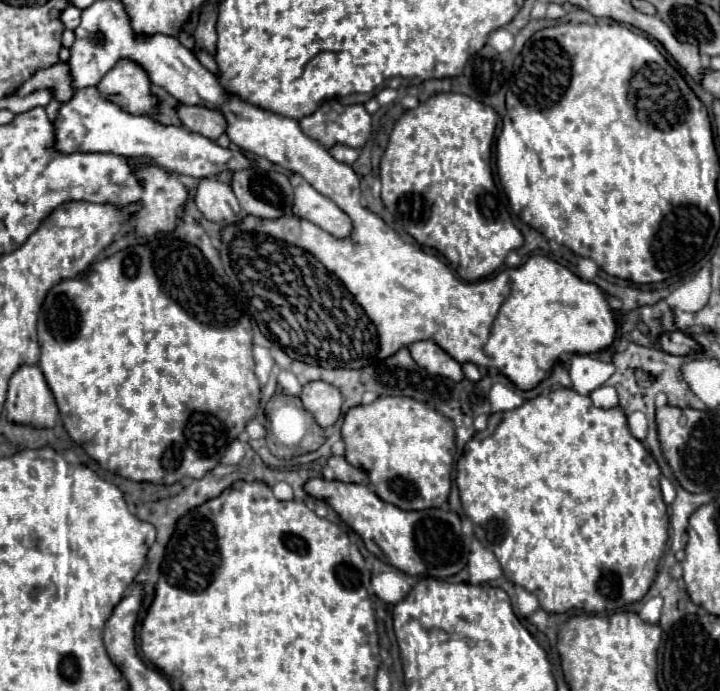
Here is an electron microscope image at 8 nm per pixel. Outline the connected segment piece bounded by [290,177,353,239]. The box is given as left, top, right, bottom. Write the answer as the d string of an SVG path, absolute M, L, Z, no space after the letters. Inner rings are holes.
M299 177L298 179L290 178L293 189L295 189L295 207L297 215L301 219L307 219L321 227L323 231L331 233L337 239L349 237L353 231L353 223L347 213L343 213L337 203L315 191L307 181ZM299 179L299 180L298 180ZM298 180L298 181L294 181Z

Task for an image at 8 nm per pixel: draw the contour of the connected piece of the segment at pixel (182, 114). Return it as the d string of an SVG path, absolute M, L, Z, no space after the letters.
M179 105L177 115L185 129L209 139L217 139L227 129L227 121L219 109L209 109L201 105Z

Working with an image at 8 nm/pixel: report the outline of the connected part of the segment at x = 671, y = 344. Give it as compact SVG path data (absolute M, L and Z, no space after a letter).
M681 331L661 335L659 341L661 341L663 351L667 351L671 355L689 355L689 353L701 351L701 345L697 345L697 341L693 341L693 337L685 335Z

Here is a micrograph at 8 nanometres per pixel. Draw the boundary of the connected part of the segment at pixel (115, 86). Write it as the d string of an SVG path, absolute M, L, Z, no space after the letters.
M123 59L99 81L97 89L103 99L117 103L133 115L151 115L157 99L151 95L149 85L149 75L139 65Z

